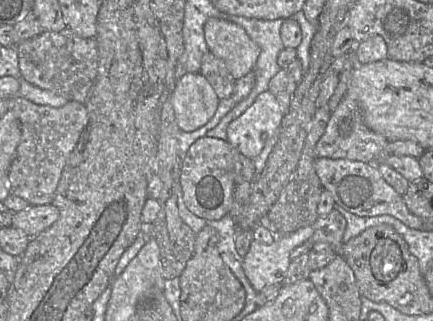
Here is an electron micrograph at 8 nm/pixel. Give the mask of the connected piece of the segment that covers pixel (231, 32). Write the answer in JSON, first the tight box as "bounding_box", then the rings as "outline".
{"bounding_box":[204,17,260,79],"outline":[[[212,17],[204,25],[204,35],[210,52],[226,64],[235,79],[253,71],[260,48],[241,26]]]}

